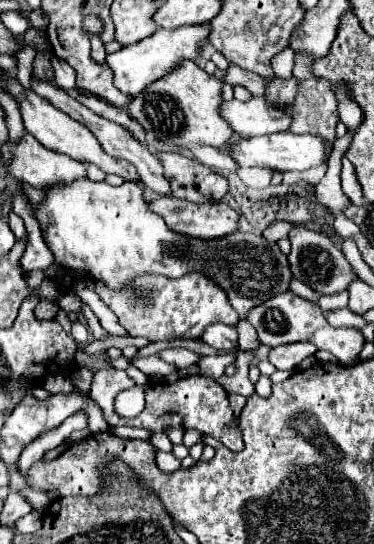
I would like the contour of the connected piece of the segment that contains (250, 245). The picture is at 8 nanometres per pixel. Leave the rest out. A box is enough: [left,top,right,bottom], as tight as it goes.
[35,179,293,351]

